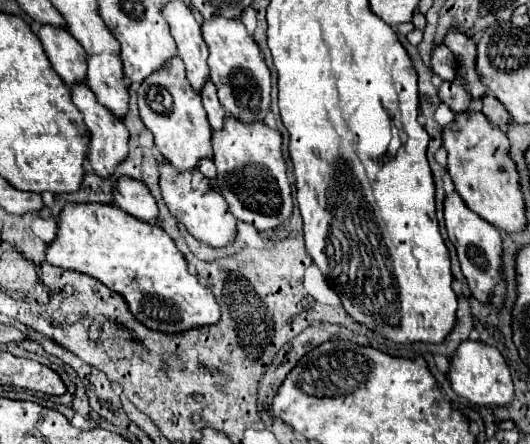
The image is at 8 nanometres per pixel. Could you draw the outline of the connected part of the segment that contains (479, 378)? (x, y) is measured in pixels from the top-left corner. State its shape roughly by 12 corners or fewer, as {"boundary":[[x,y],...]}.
{"boundary":[[466,340],[448,374],[472,406],[506,408],[514,384],[502,354]]}

